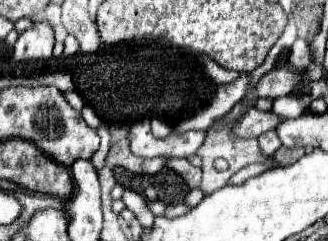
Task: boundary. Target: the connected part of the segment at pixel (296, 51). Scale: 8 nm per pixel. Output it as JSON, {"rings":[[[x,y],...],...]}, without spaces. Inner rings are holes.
{"rings":[[[296,39],[296,43],[292,45],[292,53],[290,53],[290,63],[298,69],[306,69],[312,59],[310,59],[310,49],[306,45],[304,39]]]}

